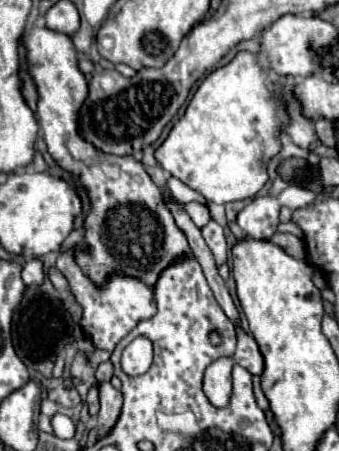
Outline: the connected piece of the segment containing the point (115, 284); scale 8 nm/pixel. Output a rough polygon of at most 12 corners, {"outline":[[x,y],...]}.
{"outline":[[73,250],[57,270],[83,308],[95,348],[113,352],[157,312],[153,290],[115,274],[103,288],[79,270]]}

